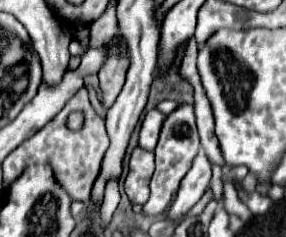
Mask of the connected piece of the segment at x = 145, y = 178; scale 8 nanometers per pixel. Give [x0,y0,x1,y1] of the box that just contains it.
[124,148,154,204]

